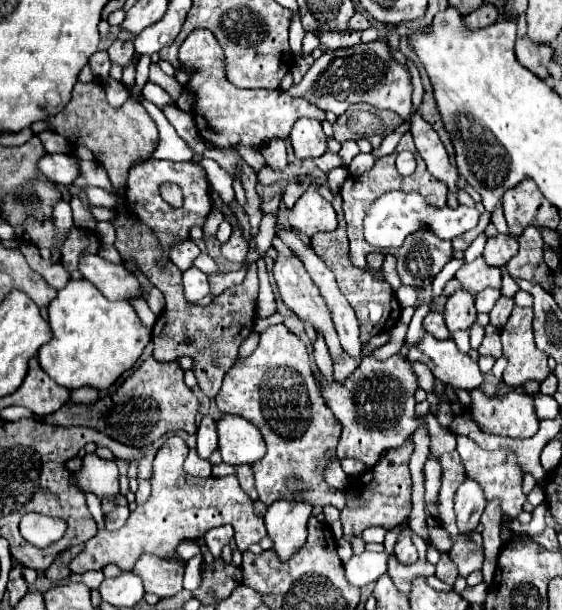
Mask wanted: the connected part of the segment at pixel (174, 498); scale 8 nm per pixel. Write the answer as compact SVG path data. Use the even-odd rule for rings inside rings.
M170 437L158 449L154 457L154 475L152 475L152 495L146 503L138 505L136 511L130 513L126 525L118 531L100 529L94 539L84 545L84 551L70 563L72 573L100 571L108 563L122 567L122 571L130 571L142 553L152 553L158 557L168 557L176 551L182 539L202 537L206 531L232 525L236 533L236 547L246 551L252 543L258 543L266 537L264 521L254 513L252 499L242 491L236 477L208 477L198 479L190 477L182 469L182 461L186 459L188 445L180 437Z

